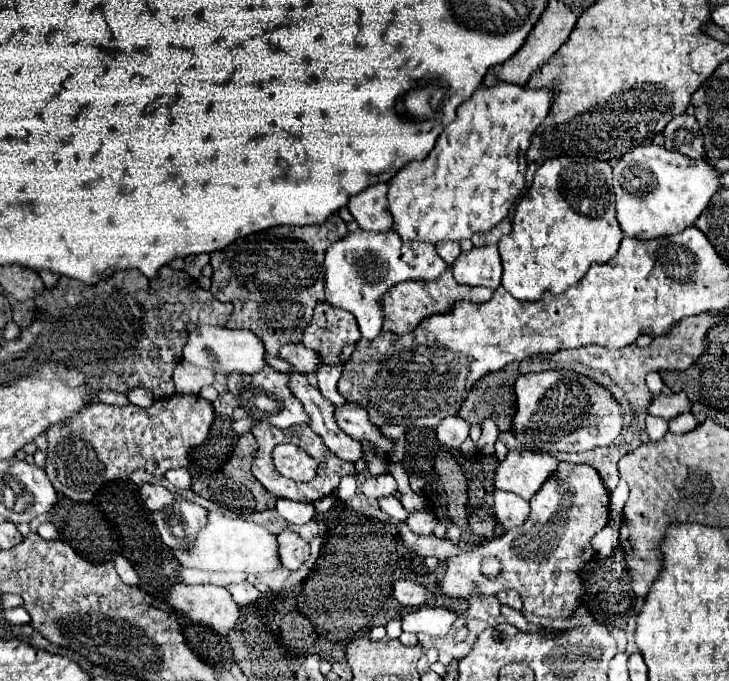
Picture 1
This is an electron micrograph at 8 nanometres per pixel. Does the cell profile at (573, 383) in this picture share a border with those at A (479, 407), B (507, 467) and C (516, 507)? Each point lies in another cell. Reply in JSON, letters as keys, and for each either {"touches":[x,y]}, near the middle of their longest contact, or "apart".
{"A":{"touches":[514,401]},"B":{"touches":[538,451]},"C":"apart"}

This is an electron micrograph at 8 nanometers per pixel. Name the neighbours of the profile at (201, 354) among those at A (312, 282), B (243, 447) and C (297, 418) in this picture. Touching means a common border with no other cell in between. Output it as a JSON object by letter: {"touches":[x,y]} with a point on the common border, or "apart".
{"A":{"touches":[252,332]},"B":"apart","C":{"touches":[248,373]}}

